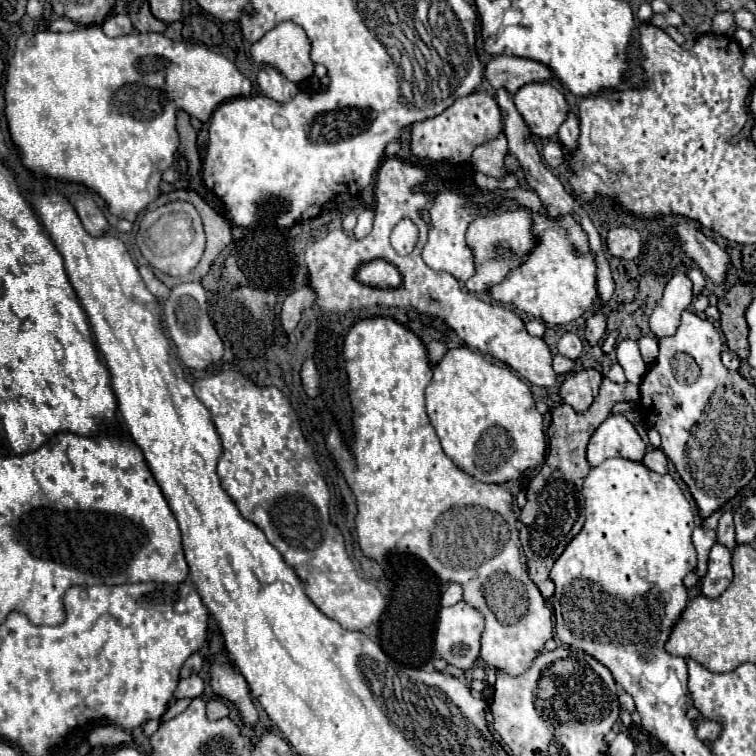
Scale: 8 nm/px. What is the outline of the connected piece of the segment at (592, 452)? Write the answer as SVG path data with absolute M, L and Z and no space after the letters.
M625 415L607 417L591 435L587 445L587 461L591 467L603 463L609 457L623 457L631 461L643 461L645 443Z

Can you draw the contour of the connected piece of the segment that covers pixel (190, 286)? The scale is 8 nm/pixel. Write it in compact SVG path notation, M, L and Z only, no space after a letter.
M195 281L195 283L183 283L173 287L167 303L163 305L163 311L165 311L169 335L177 345L179 359L187 367L205 369L223 357L223 341L217 335L215 327L211 325L211 319L207 313L207 291L201 287L201 283Z

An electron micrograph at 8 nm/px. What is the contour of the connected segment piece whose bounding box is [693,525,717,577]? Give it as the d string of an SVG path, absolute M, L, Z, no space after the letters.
M703 525L695 527L693 529L693 545L697 549L697 557L699 557L699 563L697 563L697 573L699 577L703 577L707 573L707 559L709 559L709 549L713 547L713 543L717 541L717 535L713 533L713 529L707 529Z

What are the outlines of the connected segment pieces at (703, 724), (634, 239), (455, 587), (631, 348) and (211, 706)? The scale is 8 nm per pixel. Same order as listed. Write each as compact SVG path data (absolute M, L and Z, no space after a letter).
M701 719L699 721L699 727L697 727L697 735L703 739L703 741L715 741L721 733L721 725L717 721L705 721Z
M617 227L607 233L607 253L609 255L631 261L639 255L639 251L641 251L641 237L637 231L629 227Z
M451 583L447 589L445 589L445 593L443 593L443 597L441 597L441 605L455 605L457 601L461 601L463 599L463 587L459 585L459 583Z
M625 339L617 345L617 361L623 367L625 377L627 377L629 383L639 385L643 381L643 375L645 375L647 367L641 359L641 353L639 353L639 347L637 347L635 341Z
M211 699L211 701L207 703L207 719L215 721L215 719L223 719L223 717L227 717L227 715L229 715L229 707L227 707L225 701L221 701L221 699Z

